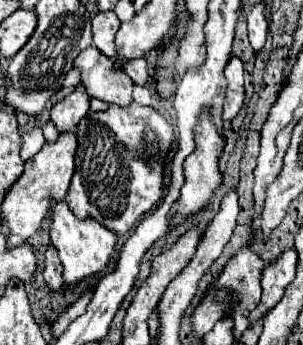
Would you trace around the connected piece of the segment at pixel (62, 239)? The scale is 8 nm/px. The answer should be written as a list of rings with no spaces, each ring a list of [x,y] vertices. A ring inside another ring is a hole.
[[[58,201],[52,207],[52,227],[50,227],[50,239],[52,245],[58,249],[60,261],[62,261],[62,279],[64,285],[76,285],[84,279],[90,279],[104,271],[108,263],[114,257],[116,251],[116,233],[102,229],[102,225],[96,225],[96,221],[80,221],[74,217],[66,205],[66,201]]]

